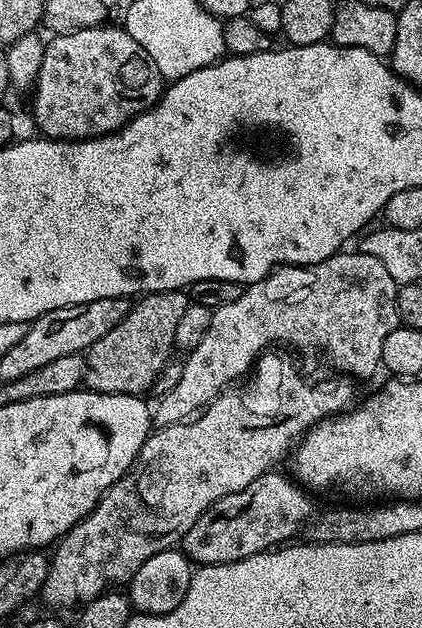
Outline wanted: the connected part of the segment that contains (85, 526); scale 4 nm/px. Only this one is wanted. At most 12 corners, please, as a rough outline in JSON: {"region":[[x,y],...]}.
{"region":[[284,352],[153,429],[39,597],[127,587],[222,496],[357,401]]}

